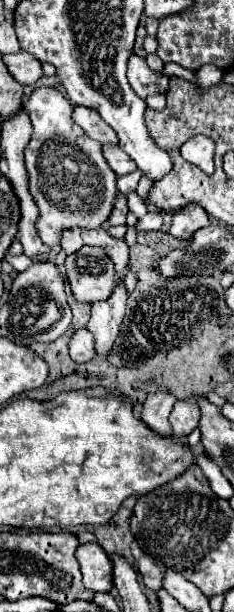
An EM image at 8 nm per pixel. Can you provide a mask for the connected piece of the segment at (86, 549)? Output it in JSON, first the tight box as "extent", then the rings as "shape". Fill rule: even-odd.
{"extent":[75,542,113,592],"shape":[[[95,542],[83,544],[77,548],[75,558],[83,572],[83,584],[91,592],[109,592],[113,588],[111,560],[103,552],[103,548]]]}

